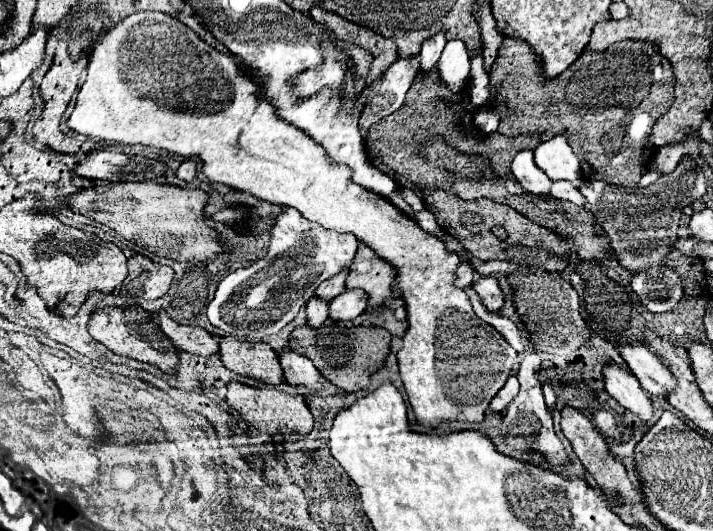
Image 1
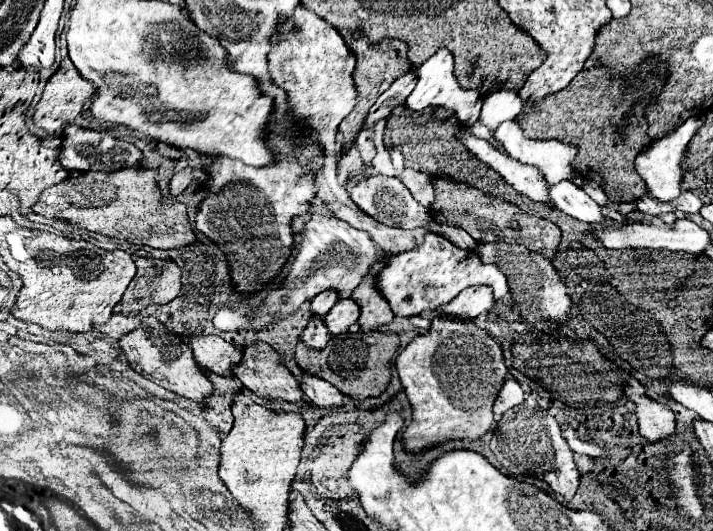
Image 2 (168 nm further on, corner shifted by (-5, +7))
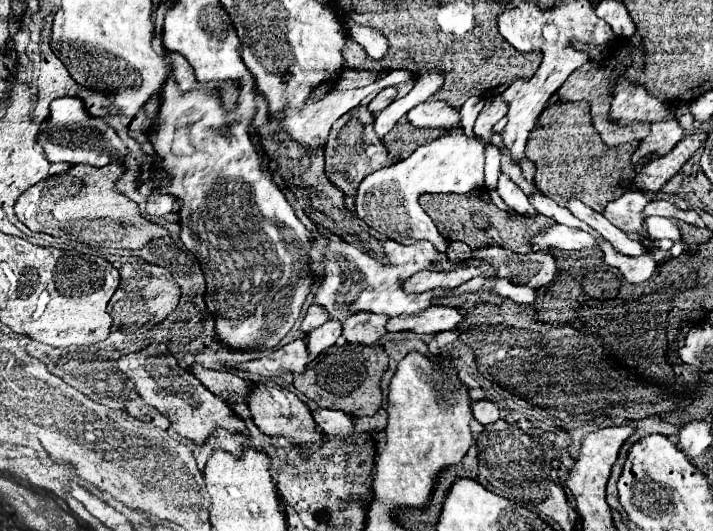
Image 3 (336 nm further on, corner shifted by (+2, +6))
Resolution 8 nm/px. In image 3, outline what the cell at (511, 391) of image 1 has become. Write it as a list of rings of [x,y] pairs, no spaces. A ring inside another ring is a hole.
[[[478,400],[472,404],[472,412],[474,412],[474,418],[482,424],[482,426],[488,426],[492,422],[496,422],[500,418],[500,408],[498,404],[490,402],[490,400]]]

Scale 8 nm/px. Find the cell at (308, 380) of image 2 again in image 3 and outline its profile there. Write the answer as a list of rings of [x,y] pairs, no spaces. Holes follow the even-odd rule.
[[[316,408],[314,420],[322,434],[334,436],[334,438],[352,438],[354,436],[354,418],[348,414],[342,414],[340,410],[326,410],[326,408]]]

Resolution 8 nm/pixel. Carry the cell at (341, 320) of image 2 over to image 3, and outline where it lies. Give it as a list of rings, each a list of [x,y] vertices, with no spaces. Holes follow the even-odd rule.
[[[328,320],[320,328],[312,330],[312,334],[306,336],[306,340],[308,340],[306,348],[308,348],[310,358],[316,358],[320,352],[330,348],[338,340],[340,334],[342,334],[342,322],[338,322],[338,320]]]

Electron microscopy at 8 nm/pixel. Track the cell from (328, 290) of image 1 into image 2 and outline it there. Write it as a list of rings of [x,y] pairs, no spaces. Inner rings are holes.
[[[327,289],[327,293],[319,293],[313,297],[311,301],[311,311],[313,315],[319,315],[319,317],[325,317],[329,313],[329,309],[337,303],[339,299],[339,293],[335,293],[333,289]]]

